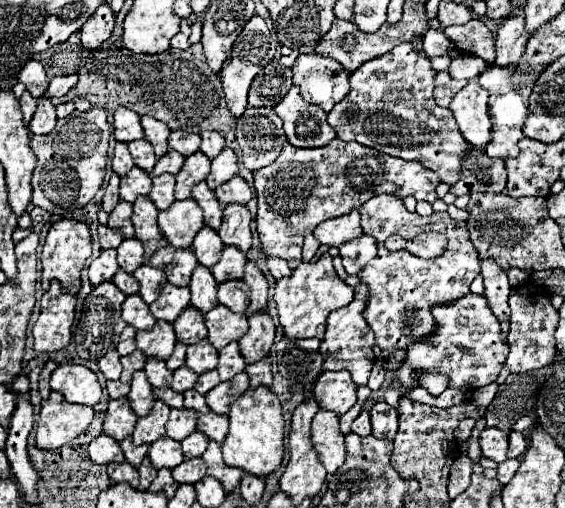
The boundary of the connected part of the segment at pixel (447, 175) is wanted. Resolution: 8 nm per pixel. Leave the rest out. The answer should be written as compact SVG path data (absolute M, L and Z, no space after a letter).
M401 43L387 55L363 63L351 73L351 91L327 113L327 123L343 141L365 143L387 155L401 159L419 159L431 167L443 183L455 185L461 177L461 163L475 149L463 139L451 109L443 109L433 99L435 75L425 51L417 51L413 43Z

